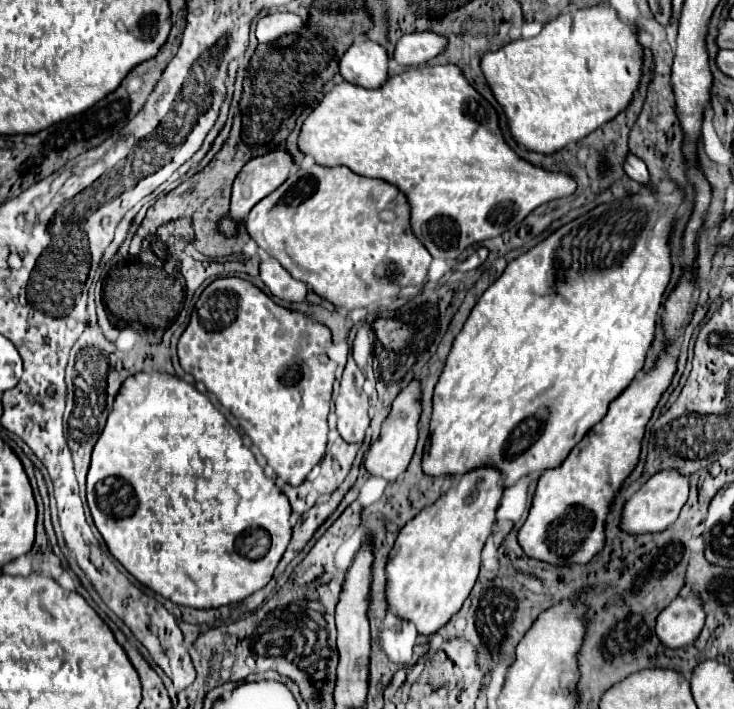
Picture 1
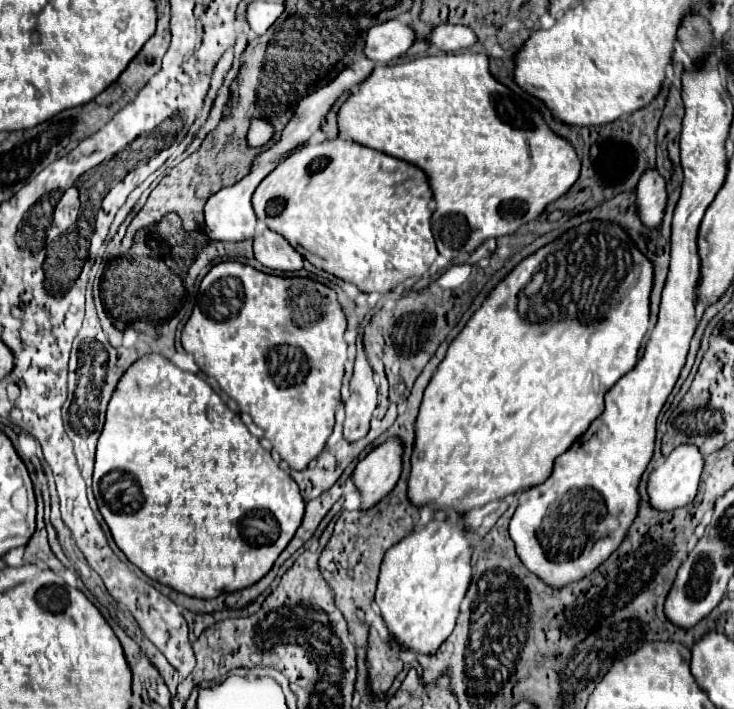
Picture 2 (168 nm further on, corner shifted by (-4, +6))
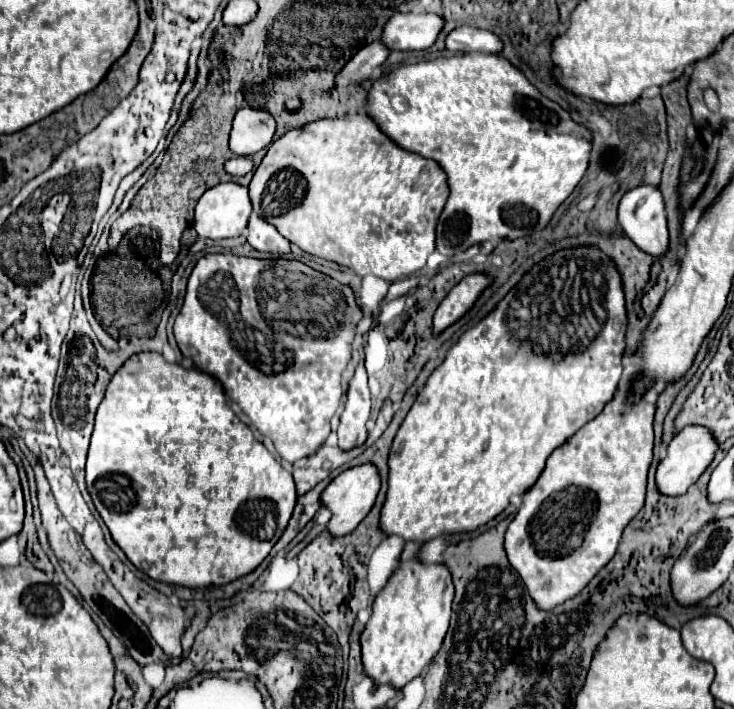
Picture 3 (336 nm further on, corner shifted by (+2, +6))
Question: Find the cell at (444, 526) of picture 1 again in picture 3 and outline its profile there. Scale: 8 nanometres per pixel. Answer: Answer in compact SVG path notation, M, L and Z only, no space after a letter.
M415 551L413 557L401 561L391 573L375 597L371 619L361 633L365 675L375 683L389 683L395 689L405 687L421 675L423 667L441 647L449 629L451 603L455 597L451 571L445 563L423 563L419 553L421 551Z

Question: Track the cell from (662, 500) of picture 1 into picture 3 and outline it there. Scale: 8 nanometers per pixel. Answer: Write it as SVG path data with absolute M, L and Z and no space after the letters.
M689 425L683 431L679 431L673 441L669 443L667 449L667 457L657 465L657 473L655 473L655 483L659 487L661 495L667 497L679 497L683 493L687 493L687 489L701 477L701 473L709 467L709 463L713 461L717 451L717 443L713 439L713 435L705 429L705 427L697 427L697 425Z

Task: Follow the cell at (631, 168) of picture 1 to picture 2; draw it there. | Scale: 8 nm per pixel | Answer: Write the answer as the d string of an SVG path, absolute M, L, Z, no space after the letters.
M647 171L647 175L643 175L637 185L635 197L635 209L641 225L645 225L647 229L659 229L665 215L665 203L665 179L661 179L657 171Z

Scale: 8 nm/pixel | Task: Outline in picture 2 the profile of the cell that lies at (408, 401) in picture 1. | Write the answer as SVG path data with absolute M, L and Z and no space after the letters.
M391 437L357 463L353 485L361 493L361 509L375 507L395 487L401 475L401 451L401 441Z

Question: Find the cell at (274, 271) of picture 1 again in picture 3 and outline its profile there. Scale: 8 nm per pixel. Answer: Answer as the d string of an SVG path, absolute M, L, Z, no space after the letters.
M255 213L249 219L247 243L261 253L271 253L273 257L287 257L291 253L289 241L281 237L273 225L263 221L261 217L255 217Z

